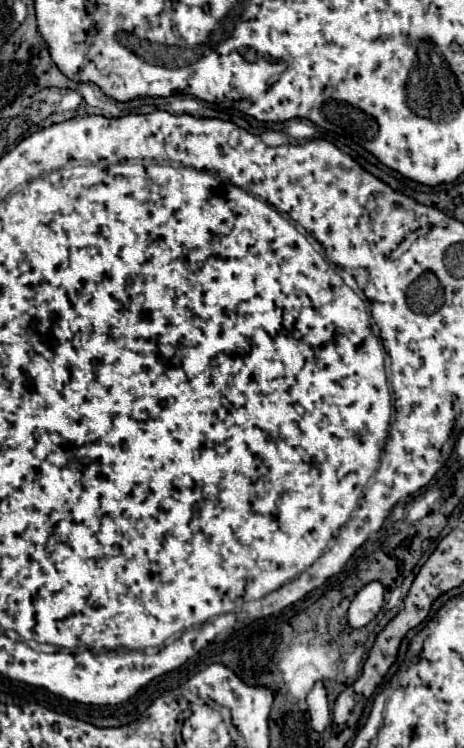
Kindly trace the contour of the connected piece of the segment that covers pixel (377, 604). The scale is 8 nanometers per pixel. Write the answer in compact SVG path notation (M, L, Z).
M379 582L367 584L351 602L347 620L351 628L363 628L367 626L383 606L383 586Z

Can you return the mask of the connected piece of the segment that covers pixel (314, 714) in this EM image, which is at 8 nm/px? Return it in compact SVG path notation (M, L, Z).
M315 684L313 692L307 696L309 712L311 712L311 726L315 732L323 732L329 726L329 704L323 684Z

